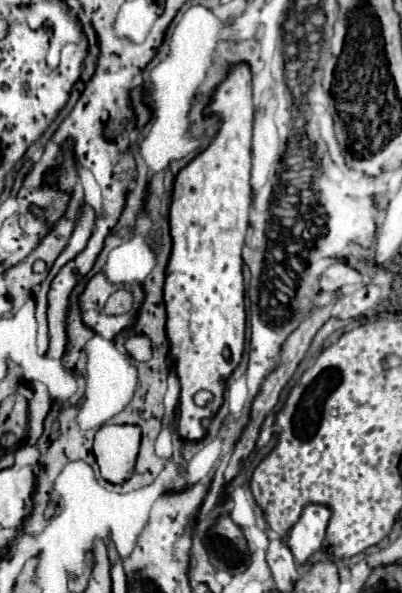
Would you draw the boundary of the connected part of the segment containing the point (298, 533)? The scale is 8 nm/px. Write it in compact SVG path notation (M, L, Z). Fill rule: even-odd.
M317 504L305 506L301 518L287 536L287 548L291 550L295 564L305 564L309 556L321 548L327 522L329 522L329 510L325 506Z

